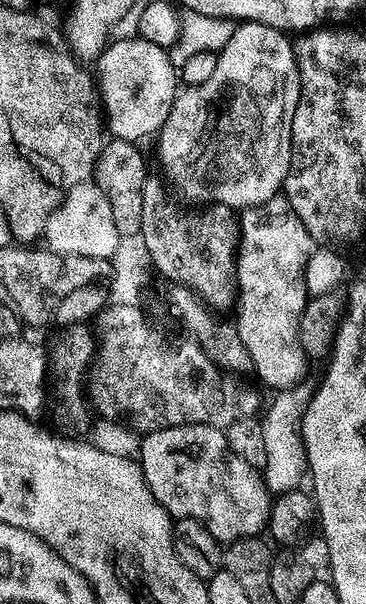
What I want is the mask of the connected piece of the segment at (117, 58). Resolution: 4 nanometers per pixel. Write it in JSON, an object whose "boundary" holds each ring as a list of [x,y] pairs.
{"boundary":[[[141,38],[113,41],[105,47],[96,65],[98,65],[98,72],[96,71],[98,89],[109,133],[117,141],[135,143],[142,142],[142,139],[152,133],[152,135],[159,133],[164,127],[165,120],[169,118],[178,93],[178,87],[176,87],[176,82],[178,86],[178,72],[167,49]]]}

